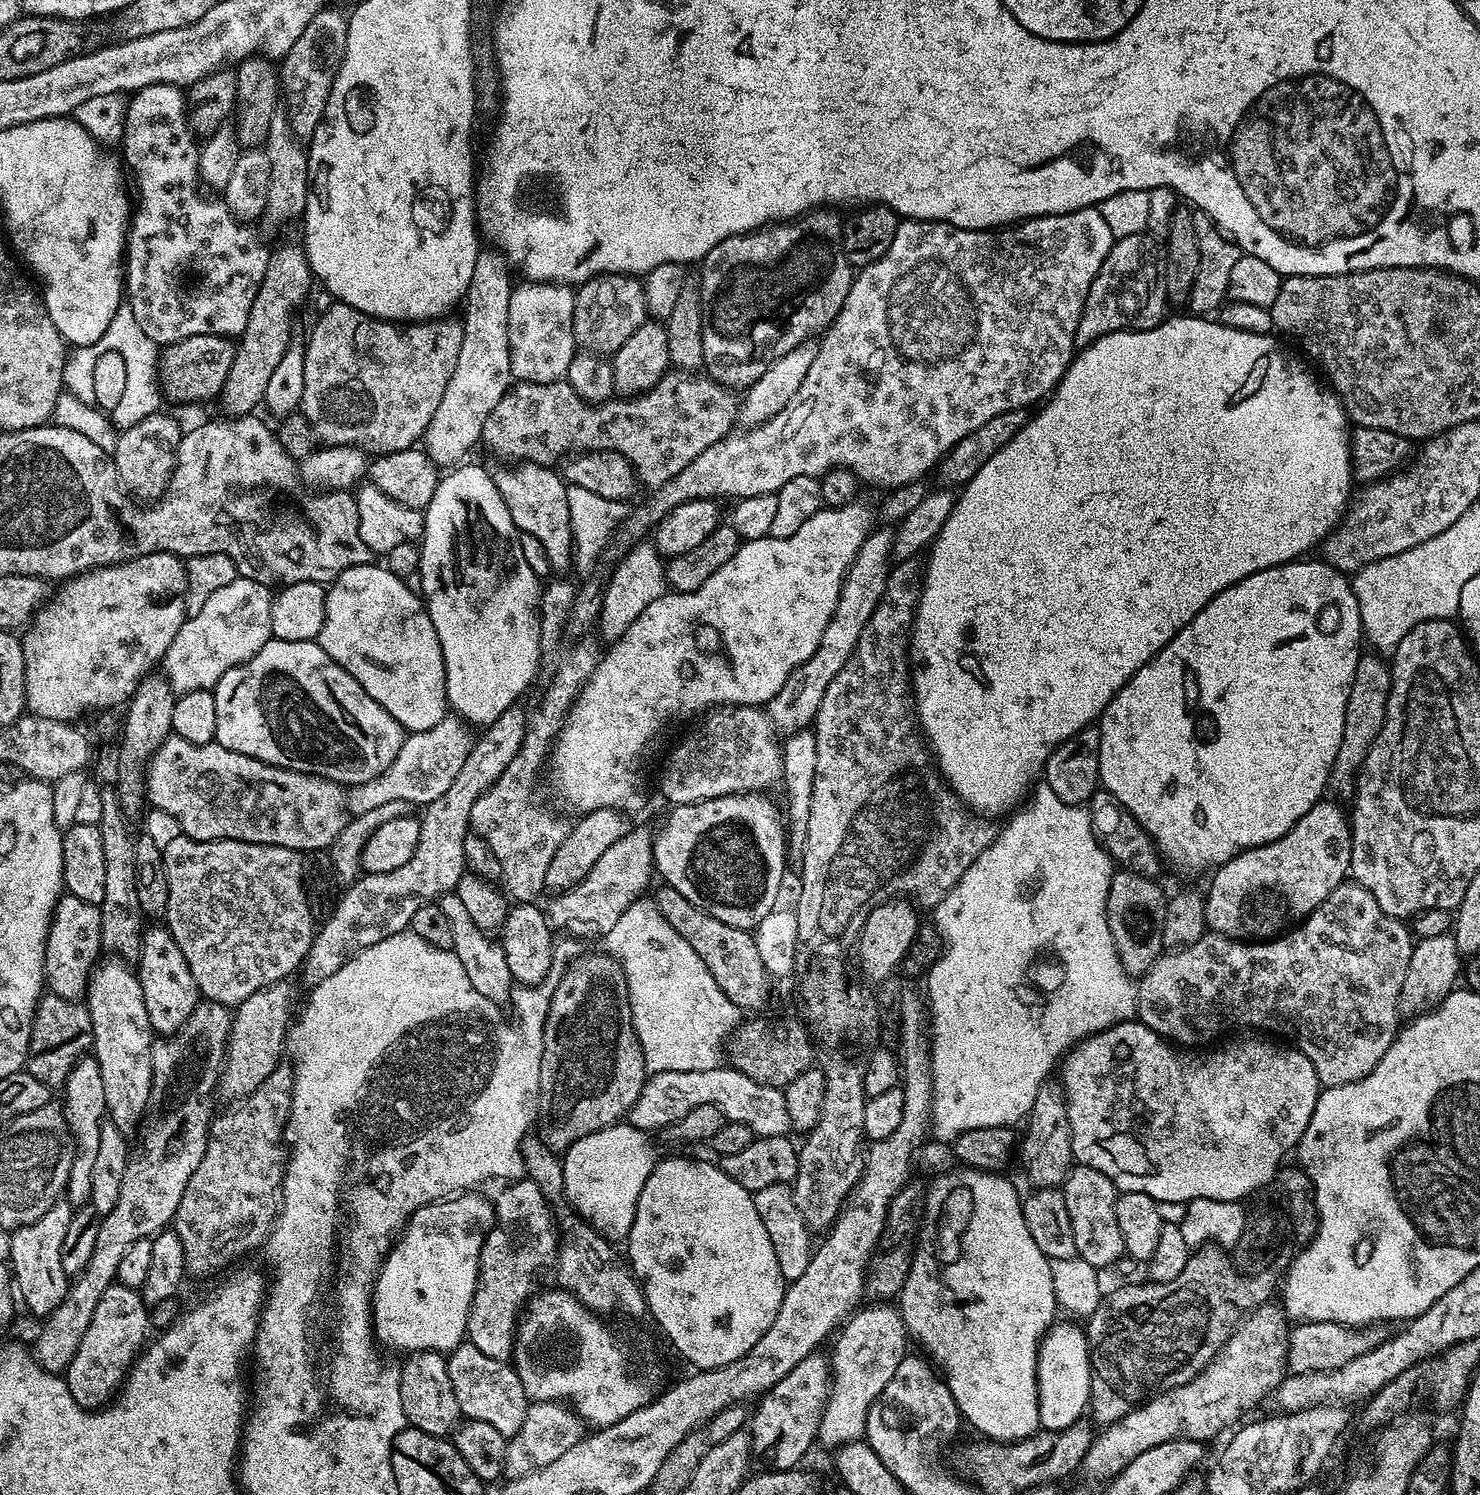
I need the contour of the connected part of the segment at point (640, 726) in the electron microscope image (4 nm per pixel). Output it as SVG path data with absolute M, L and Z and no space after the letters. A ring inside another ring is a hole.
M860 503L843 504L837 508L821 507L819 512L806 518L806 522L802 522L802 526L798 526L798 530L790 534L790 538L774 538L769 534L757 540L743 541L740 549L726 562L726 566L718 566L718 570L714 570L714 574L710 574L710 578L706 578L702 586L689 592L668 590L664 595L654 598L654 602L650 602L650 606L646 606L646 610L642 610L642 614L638 614L638 618L634 618L634 622L628 624L623 634L611 641L612 649L601 655L588 681L581 684L580 693L576 695L576 701L572 703L572 707L564 716L564 724L550 749L552 780L556 783L557 790L568 799L570 807L577 808L577 813L580 814L593 812L599 808L617 807L621 810L629 810L628 808L638 807L640 799L644 796L644 780L640 777L640 755L643 754L648 739L659 728L666 727L671 720L680 720L683 716L694 715L695 712L703 713L721 704L764 706L772 700L774 694L788 681L793 670L802 666L802 662L806 662L812 657L814 650L818 650L818 642L822 642L822 634L834 614L834 606L838 606L838 598L848 567L854 562L868 533L873 531L873 509L871 512L866 505Z

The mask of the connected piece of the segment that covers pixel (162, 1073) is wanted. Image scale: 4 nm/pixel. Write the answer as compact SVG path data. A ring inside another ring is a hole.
M201 999L177 1032L153 1039L148 1108L138 1129L140 1141L137 1144L135 1141L128 1157L126 1174L122 1174L118 1202L114 1210L103 1213L90 1262L69 1283L63 1302L49 1316L43 1317L41 1324L44 1325L36 1336L34 1355L46 1371L67 1373L78 1350L78 1342L82 1342L82 1334L86 1334L90 1318L94 1318L98 1298L102 1298L116 1280L122 1254L126 1254L134 1242L165 1231L175 1221L178 1202L182 1202L182 1190L186 1190L190 1174L198 1170L198 1162L202 1162L202 1154L206 1154L208 1130L214 1119L212 1095L215 1097L218 1092L232 1019L229 1005Z

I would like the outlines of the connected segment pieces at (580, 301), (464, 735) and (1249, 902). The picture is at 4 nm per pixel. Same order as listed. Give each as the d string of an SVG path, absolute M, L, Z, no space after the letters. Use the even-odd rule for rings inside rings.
M605 272L592 276L575 289L574 334L581 349L597 354L611 354L644 324L649 315L643 283L626 272Z
M448 714L429 729L405 735L394 762L390 762L382 774L347 789L347 811L361 816L366 810L374 810L394 800L406 800L412 806L427 806L434 802L434 798L440 798L450 790L450 782L458 778L458 770L462 770L462 762L466 762L473 742L468 731L470 728L465 721L455 714Z
M1322 798L1310 810L1306 810L1306 814L1302 814L1300 821L1294 825L1286 834L1282 834L1282 838L1278 838L1269 844L1263 844L1257 848L1248 848L1245 852L1240 852L1234 858L1230 858L1225 864L1219 865L1211 873L1212 881L1208 884L1208 892L1204 899L1205 904L1205 925L1211 931L1218 932L1222 936L1234 936L1237 938L1264 938L1269 934L1279 933L1281 930L1287 929L1293 922L1299 922L1305 916L1309 916L1312 911L1317 908L1326 897L1336 889L1339 884L1345 883L1346 877L1349 875L1352 866L1352 826L1350 816L1347 811L1344 812L1336 804L1337 801L1332 798Z

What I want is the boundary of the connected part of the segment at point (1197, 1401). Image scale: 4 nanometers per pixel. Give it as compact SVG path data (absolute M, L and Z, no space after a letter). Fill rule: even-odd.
M1269 1302L1252 1309L1232 1329L1231 1338L1218 1355L1197 1376L1190 1378L1190 1382L1153 1395L1132 1411L1125 1412L1118 1422L1107 1425L1101 1431L1104 1433L1092 1440L1083 1458L1082 1472L1108 1478L1138 1458L1142 1450L1150 1450L1150 1446L1177 1438L1208 1442L1223 1428L1231 1429L1243 1412L1268 1400L1284 1380L1289 1331L1289 1317L1279 1303Z

